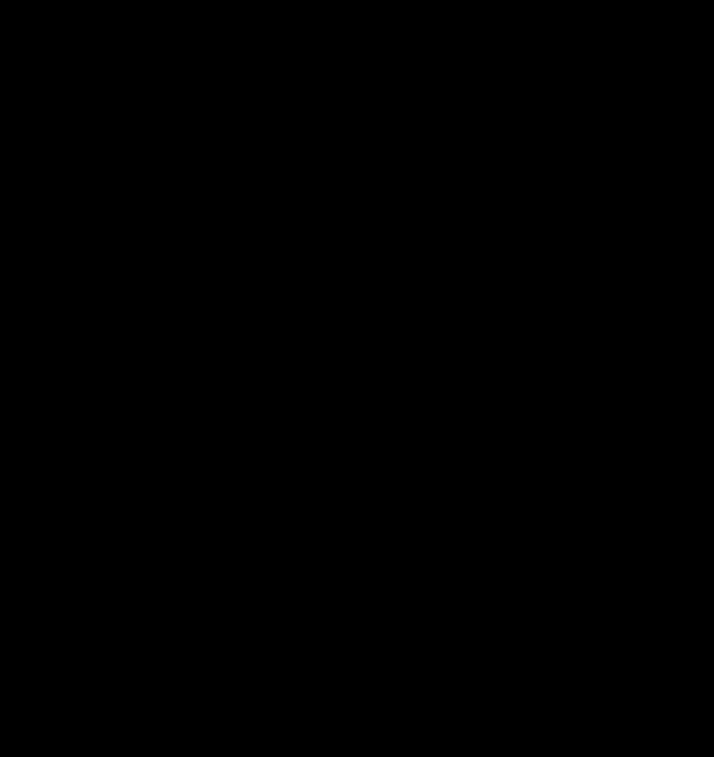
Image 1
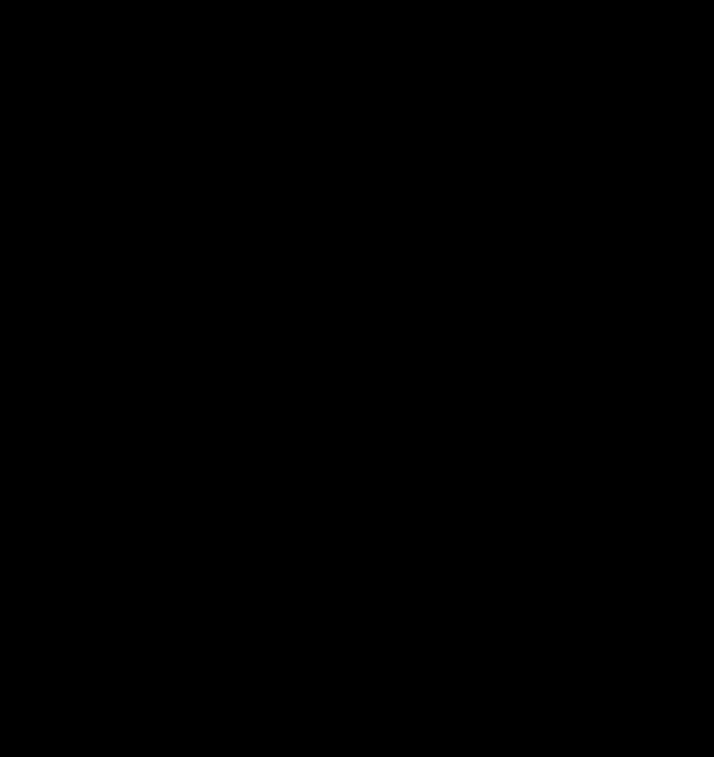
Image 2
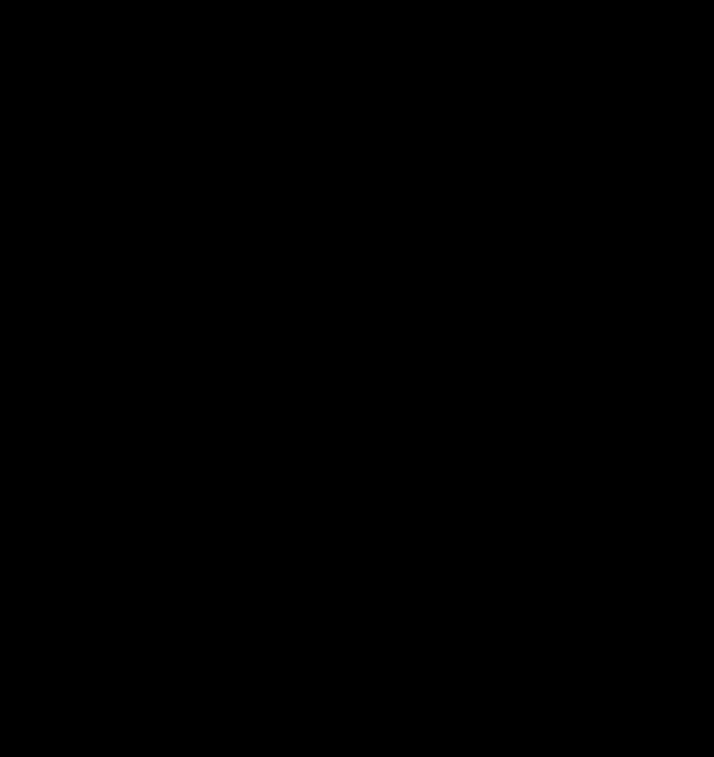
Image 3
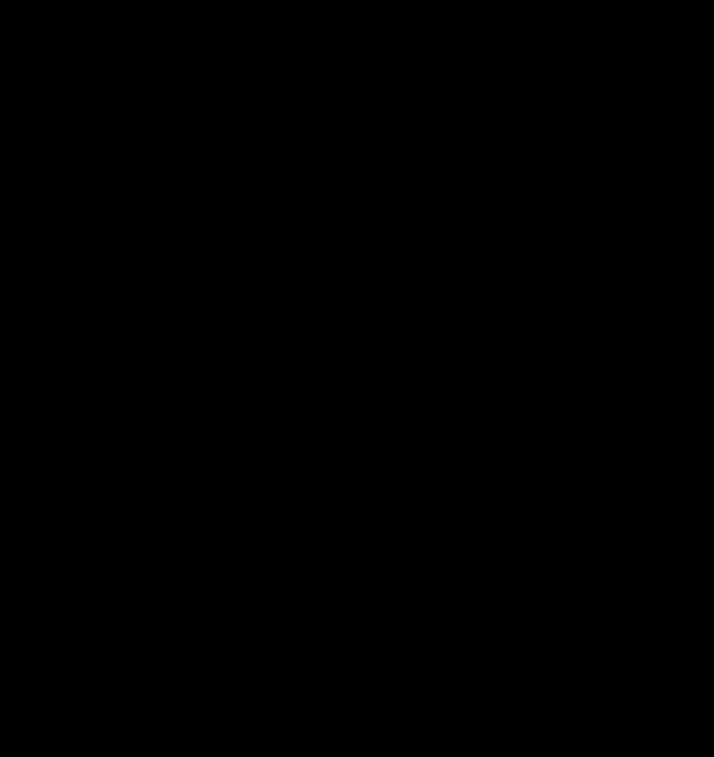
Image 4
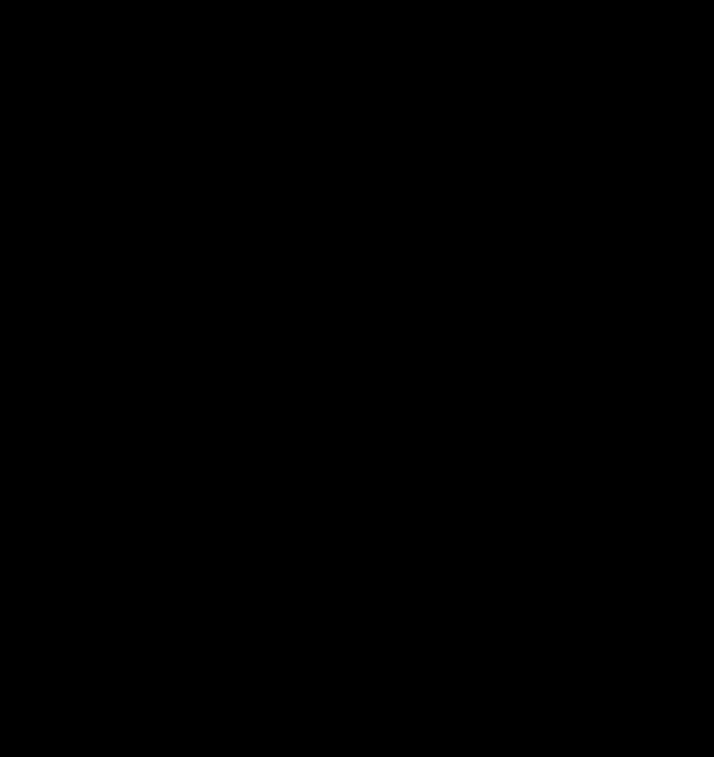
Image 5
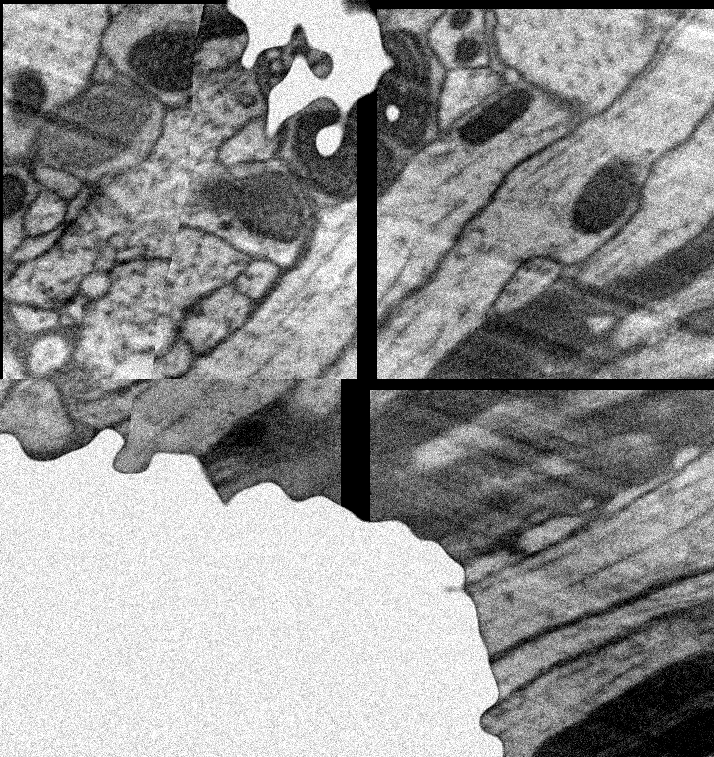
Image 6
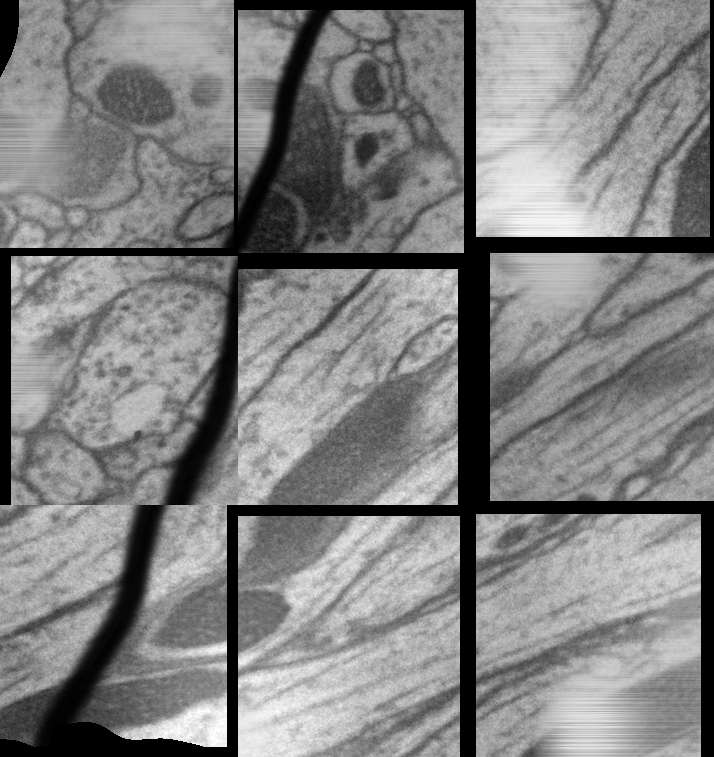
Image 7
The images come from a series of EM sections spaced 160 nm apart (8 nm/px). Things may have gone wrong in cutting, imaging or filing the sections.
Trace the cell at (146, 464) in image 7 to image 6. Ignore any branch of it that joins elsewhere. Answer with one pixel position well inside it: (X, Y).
(103, 415)

